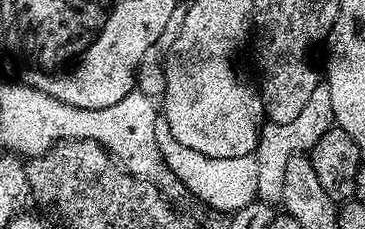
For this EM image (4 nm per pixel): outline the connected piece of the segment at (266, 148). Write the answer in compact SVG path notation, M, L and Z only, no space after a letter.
M321 84L314 88L314 93L306 100L302 107L302 112L295 120L290 120L287 124L277 124L276 122L265 121L260 130L260 139L256 145L256 163L258 164L258 192L257 199L262 202L279 203L282 199L282 167L290 156L311 151L312 145L326 132L334 126L336 117L334 116L334 103L330 101L330 88L327 84Z

